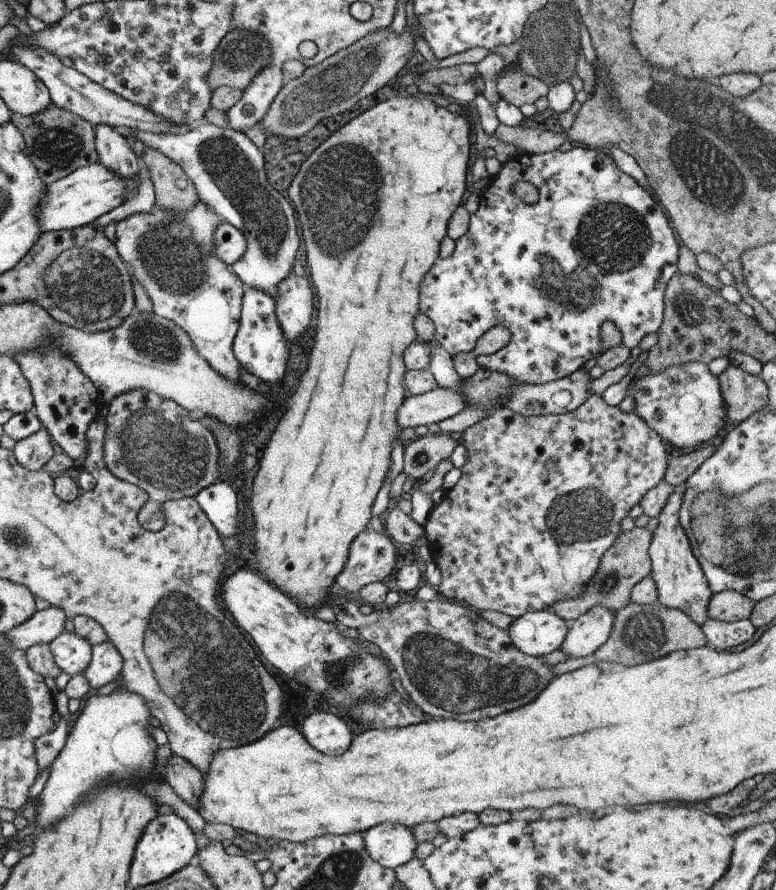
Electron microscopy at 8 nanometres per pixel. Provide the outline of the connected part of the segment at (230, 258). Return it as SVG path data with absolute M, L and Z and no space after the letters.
M226 221L217 225L213 235L213 256L226 265L234 265L246 251L247 243L240 230Z

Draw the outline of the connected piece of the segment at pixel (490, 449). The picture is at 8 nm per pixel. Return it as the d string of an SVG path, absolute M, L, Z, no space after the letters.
M598 394L591 396L574 411L558 415L524 417L507 407L498 407L489 418L480 420L462 434L462 445L467 451L467 462L460 468L461 478L444 495L443 502L432 510L422 528L433 562L442 573L442 583L436 587L440 597L468 607L481 614L494 610L514 619L528 611L540 611L557 601L580 597L587 590L591 577L596 573L600 558L616 541L621 522L628 517L633 506L638 505L646 492L661 484L668 467L668 454L664 440L636 412L623 412L619 406L612 407Z

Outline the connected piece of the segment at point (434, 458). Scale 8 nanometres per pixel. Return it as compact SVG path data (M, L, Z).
M445 433L430 434L412 440L404 448L404 473L420 480L445 459L449 459L458 444Z

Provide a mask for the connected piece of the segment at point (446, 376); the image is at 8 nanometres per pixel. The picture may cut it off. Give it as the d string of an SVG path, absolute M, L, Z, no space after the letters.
M434 339L428 344L433 348L429 370L437 386L444 389L462 389L465 382L455 370L452 355Z

